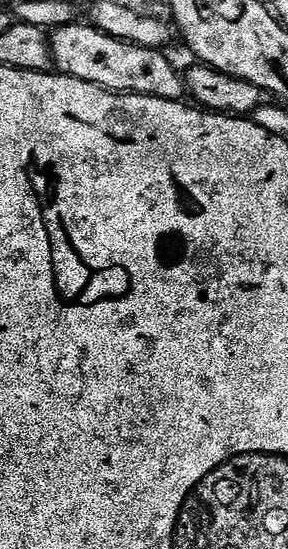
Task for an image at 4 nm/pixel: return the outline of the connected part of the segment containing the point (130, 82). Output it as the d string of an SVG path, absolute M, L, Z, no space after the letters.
M90 23L66 24L50 33L51 59L62 75L72 76L105 88L108 92L121 92L136 96L156 96L166 100L183 100L185 76L178 72L158 48L146 48L106 36Z

